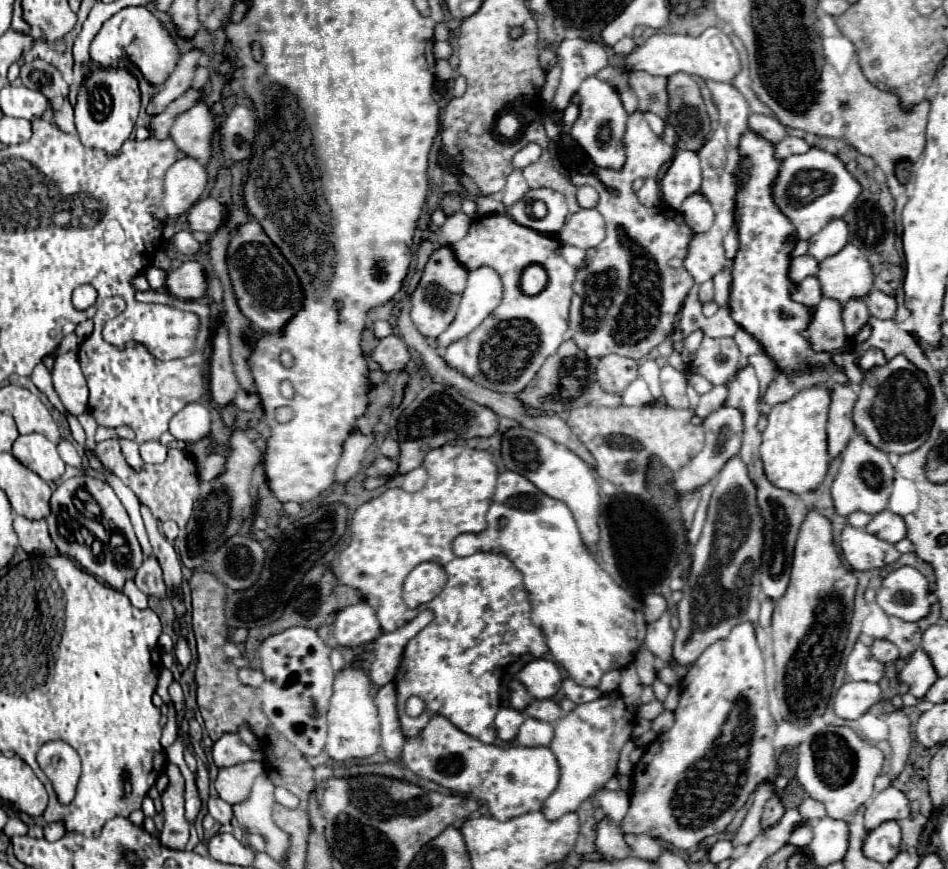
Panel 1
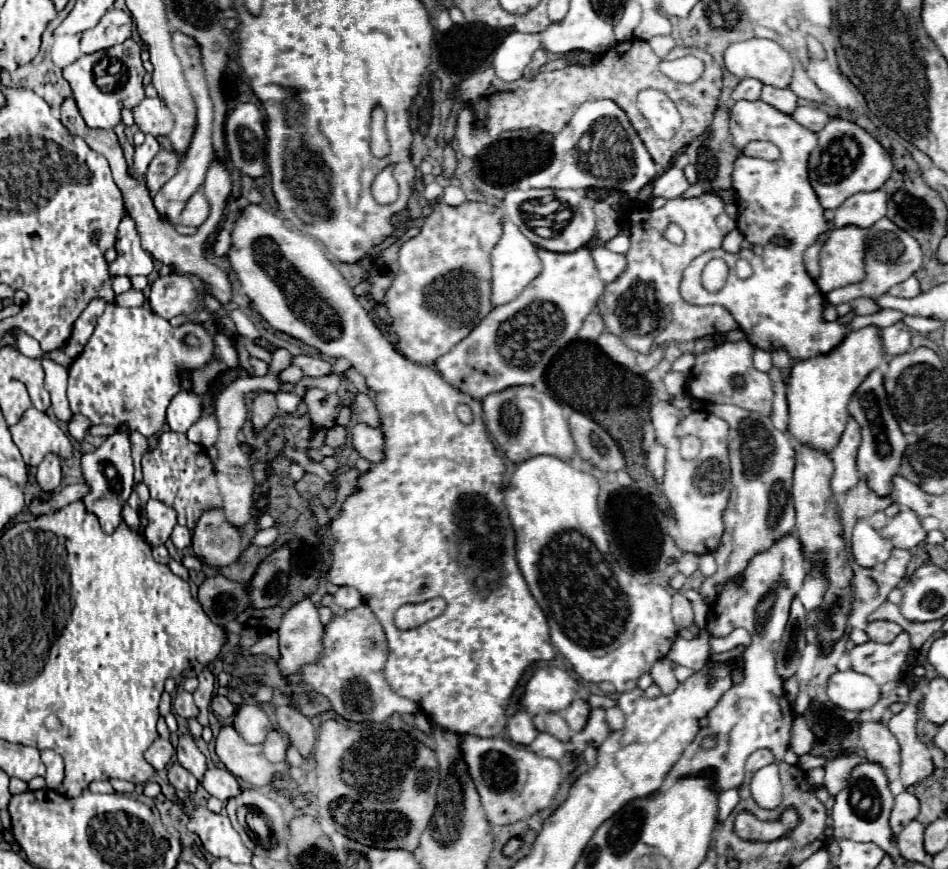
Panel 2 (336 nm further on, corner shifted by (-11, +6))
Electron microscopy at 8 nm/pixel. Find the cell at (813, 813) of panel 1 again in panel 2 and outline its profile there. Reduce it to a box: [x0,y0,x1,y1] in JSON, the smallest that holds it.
[824,757,856,797]

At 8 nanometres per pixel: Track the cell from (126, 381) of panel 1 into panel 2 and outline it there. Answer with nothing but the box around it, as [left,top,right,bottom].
[68,305,214,437]

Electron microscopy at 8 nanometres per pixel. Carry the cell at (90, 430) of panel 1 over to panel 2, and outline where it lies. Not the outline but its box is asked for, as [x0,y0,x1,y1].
[144,499,176,547]

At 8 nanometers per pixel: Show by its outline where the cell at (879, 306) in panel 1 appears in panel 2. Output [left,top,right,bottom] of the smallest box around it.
[888,277,920,297]

